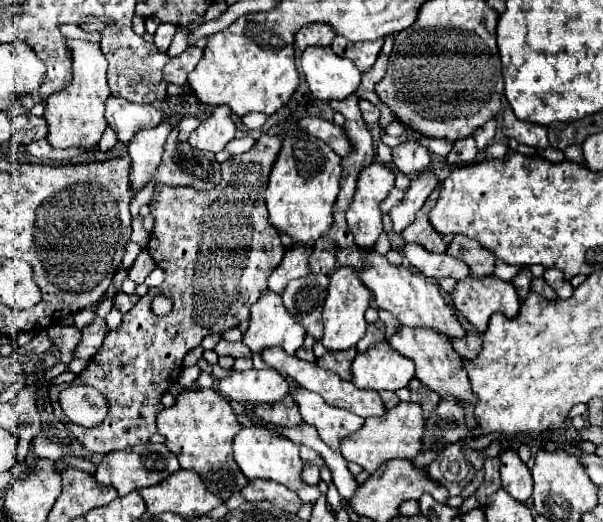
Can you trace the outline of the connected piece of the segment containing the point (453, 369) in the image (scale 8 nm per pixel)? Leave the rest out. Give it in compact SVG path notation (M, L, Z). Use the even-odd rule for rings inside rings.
M401 326L387 342L397 352L401 352L403 356L409 356L415 362L415 376L425 386L431 386L431 390L435 390L439 396L447 396L449 394L449 396L455 396L455 398L459 398L463 402L469 402L469 406L467 406L467 422L471 424L471 418L473 418L471 402L475 402L475 396L471 394L467 372L461 368L461 358L453 350L449 338L443 338L441 334L437 334L437 330L423 330L423 328Z

